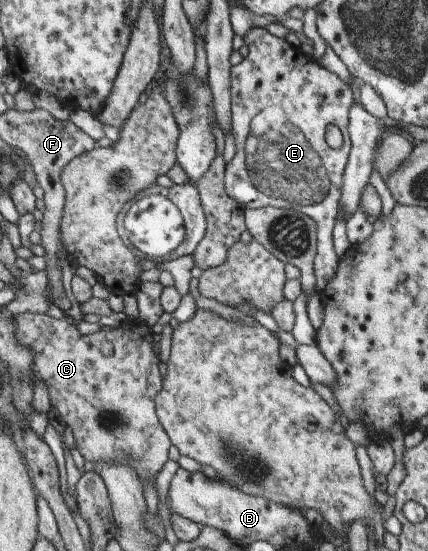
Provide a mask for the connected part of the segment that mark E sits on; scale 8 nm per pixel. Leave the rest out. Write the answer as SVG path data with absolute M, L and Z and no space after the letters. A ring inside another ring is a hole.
M251 28L247 34L244 36L244 44L248 47L248 54L243 57L243 61L239 64L232 66L231 76L229 76L230 82L230 110L231 110L231 131L235 139L235 156L231 160L231 164L225 165L225 178L224 185L227 194L240 203L244 208L249 207L252 209L260 209L267 207L277 206L279 209L295 209L300 210L305 215L309 216L315 220L317 224L317 252L314 258L314 275L315 275L315 288L316 292L320 293L325 290L325 286L333 280L335 273L337 272L337 267L340 261L339 256L337 256L335 249L333 248L333 241L331 238L331 233L333 232L333 226L335 226L335 218L337 218L338 208L339 208L339 198L341 198L341 186L343 186L343 172L345 172L345 166L347 166L347 161L349 158L349 153L351 152L351 139L348 131L348 116L351 106L353 106L353 92L350 86L343 82L337 74L330 72L326 68L318 65L317 62L311 60L300 47L295 47L284 38L279 38L268 32L266 28ZM329 124L335 124L339 130L341 130L343 135L343 145L340 148L331 148L327 145L325 141L326 127Z

